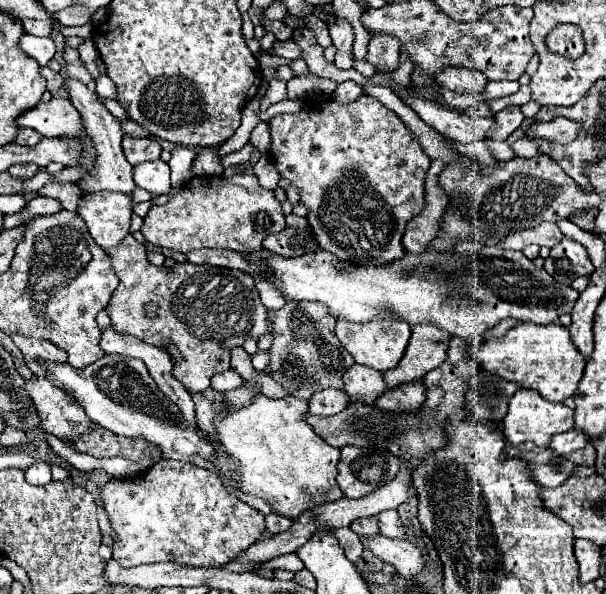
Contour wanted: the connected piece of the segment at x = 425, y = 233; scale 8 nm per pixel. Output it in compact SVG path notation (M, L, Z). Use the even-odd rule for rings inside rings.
M432 161L428 175L426 175L426 185L424 185L424 209L408 221L408 229L404 233L402 245L410 253L422 253L426 251L428 243L438 237L440 231L440 219L448 207L448 195L444 189L438 185L438 173L446 165L442 161Z

